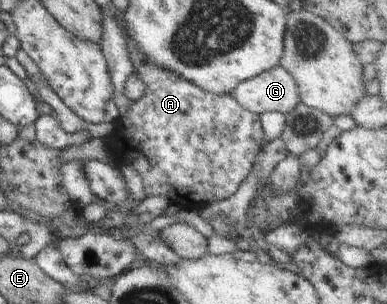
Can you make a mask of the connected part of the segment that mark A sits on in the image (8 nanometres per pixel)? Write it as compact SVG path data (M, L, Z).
M127 33L126 38L128 39L128 50L131 54L135 74L147 84L147 90L144 97L132 101L133 105L131 109L128 110L127 117L119 117L117 121L115 121L117 124L115 131L106 136L112 139L111 153L113 154L113 158L110 159L109 162L115 164L119 171L120 164L131 163L131 165L135 165L137 171L141 174L145 195L162 195L163 197L167 197L173 209L190 209L191 211L199 212L208 205L207 203L209 203L209 201L221 201L221 199L233 195L239 189L239 186L243 185L244 181L249 177L254 166L256 155L260 152L261 143L266 139L265 132L260 122L260 115L245 109L231 94L218 96L203 91L199 86L179 77L176 73L171 73L170 71L151 64L146 58L142 57L142 54L138 51L134 42L128 37Z

